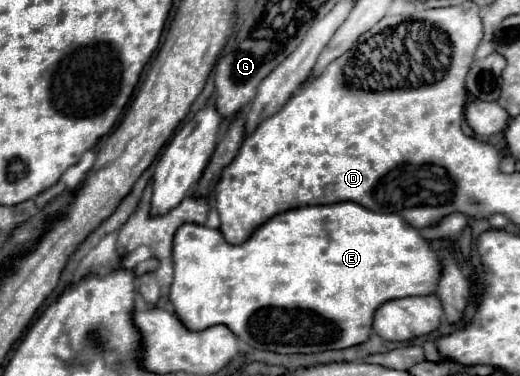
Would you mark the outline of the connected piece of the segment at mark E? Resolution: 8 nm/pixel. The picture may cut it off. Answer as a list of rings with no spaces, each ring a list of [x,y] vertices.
[[[353,201],[333,203],[333,205],[313,205],[313,207],[299,207],[285,213],[275,215],[267,223],[263,223],[243,245],[231,245],[223,239],[217,229],[207,225],[193,225],[187,223],[175,233],[173,241],[173,265],[175,265],[175,281],[170,286],[170,295],[175,303],[175,313],[191,331],[201,331],[213,325],[229,327],[243,343],[255,349],[267,349],[275,353],[319,353],[331,349],[347,349],[359,343],[365,343],[371,335],[373,315],[375,311],[391,299],[411,297],[411,295],[433,295],[437,291],[437,283],[441,279],[441,255],[421,237],[421,233],[411,227],[401,215],[397,213],[375,213],[369,211]]]

